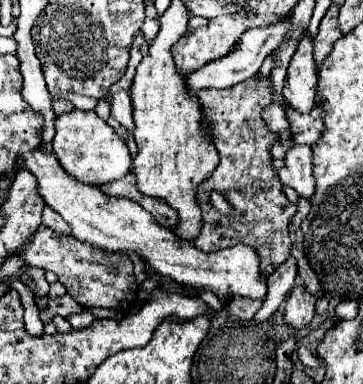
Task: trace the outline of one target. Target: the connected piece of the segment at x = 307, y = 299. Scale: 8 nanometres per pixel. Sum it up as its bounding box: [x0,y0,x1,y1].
[285,290,315,328]

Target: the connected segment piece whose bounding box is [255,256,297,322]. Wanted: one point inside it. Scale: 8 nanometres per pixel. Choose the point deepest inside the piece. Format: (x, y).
(281, 281)

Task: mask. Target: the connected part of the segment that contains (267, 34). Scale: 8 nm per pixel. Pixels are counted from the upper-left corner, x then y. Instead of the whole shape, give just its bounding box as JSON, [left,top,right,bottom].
[187,14,291,92]

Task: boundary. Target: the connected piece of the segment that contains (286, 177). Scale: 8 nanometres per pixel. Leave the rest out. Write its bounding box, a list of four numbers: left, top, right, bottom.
[277,146,315,200]

